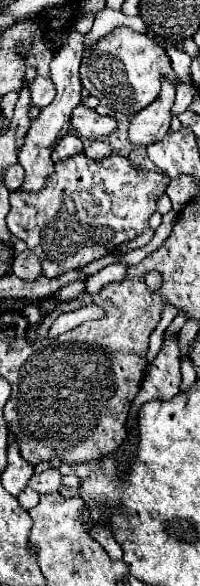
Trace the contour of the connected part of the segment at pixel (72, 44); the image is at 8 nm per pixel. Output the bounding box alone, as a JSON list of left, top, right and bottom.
[18,27,84,191]

